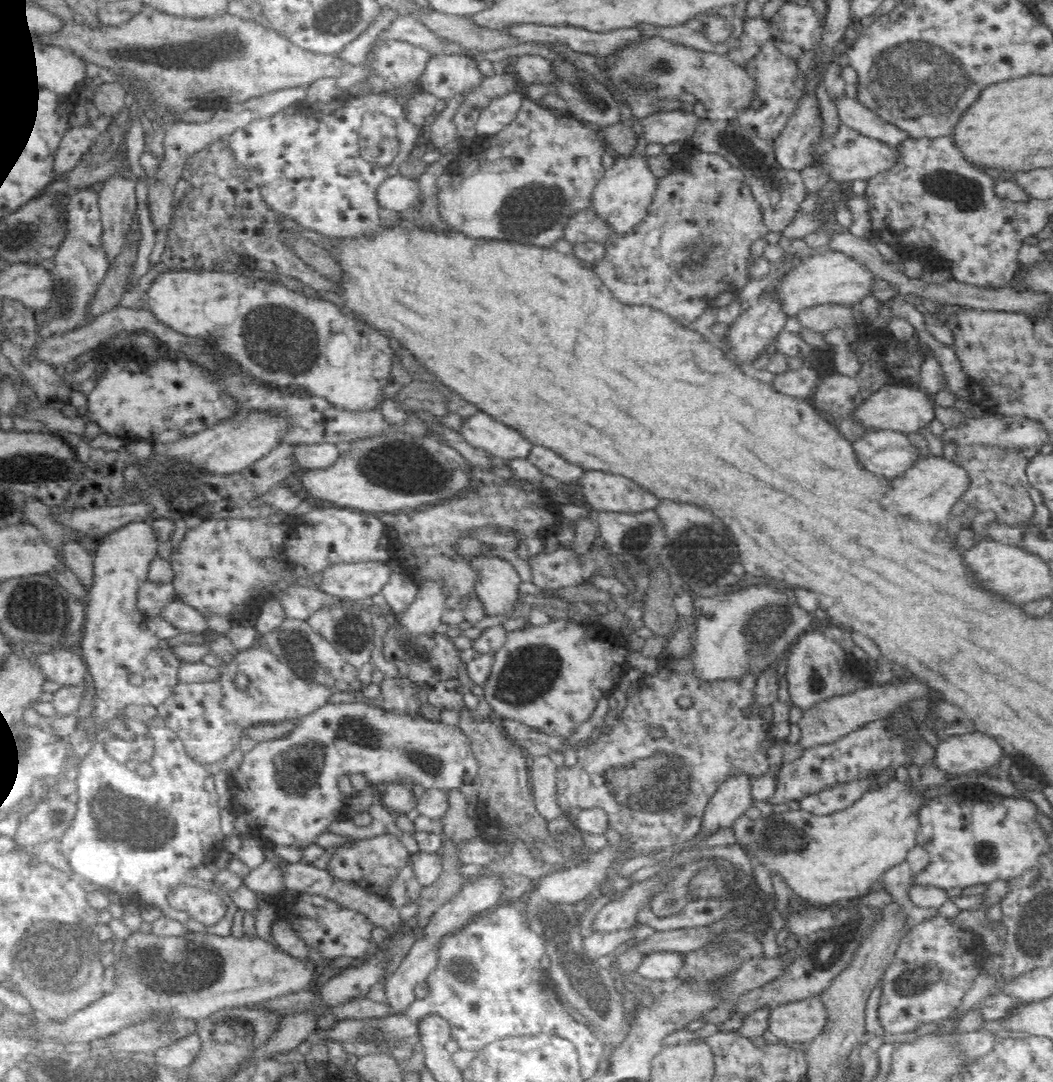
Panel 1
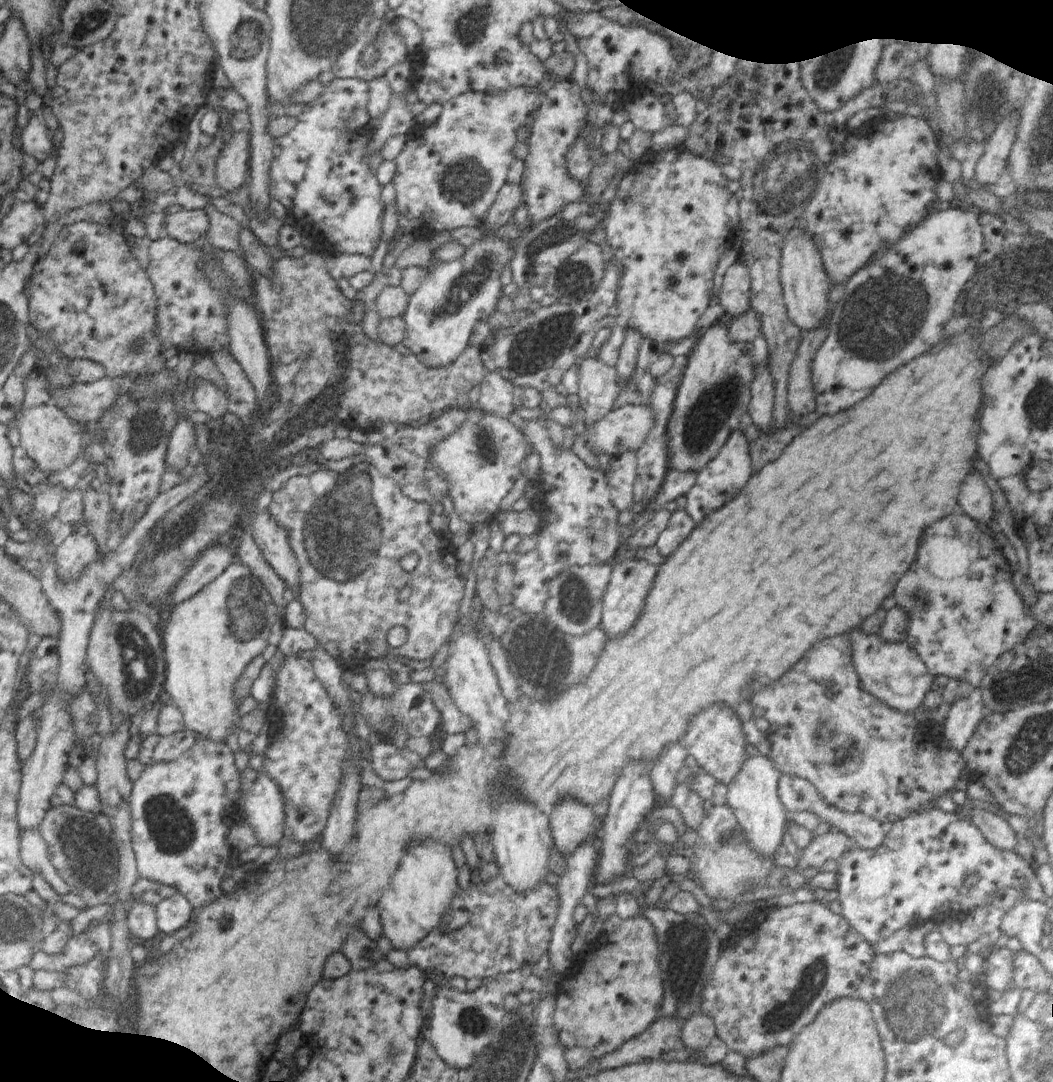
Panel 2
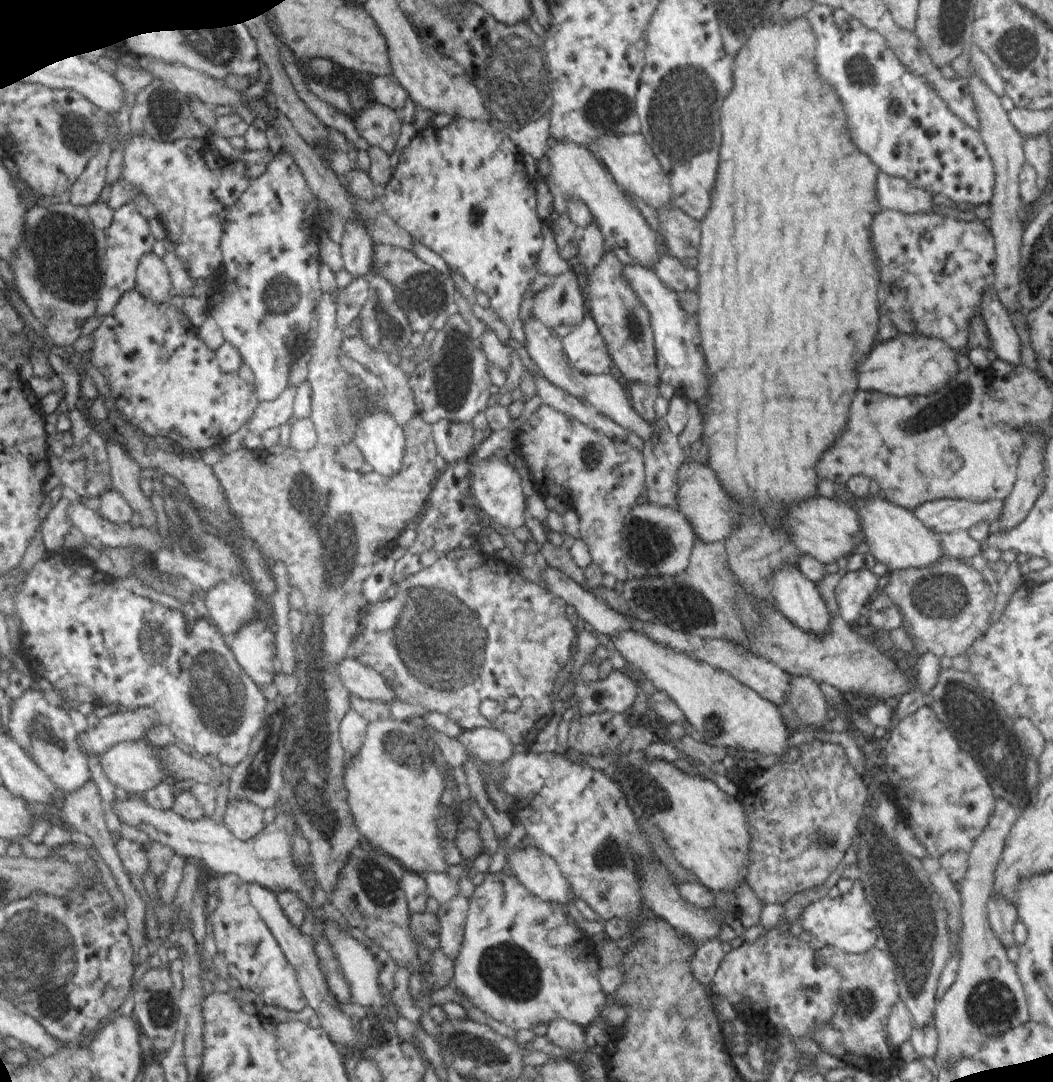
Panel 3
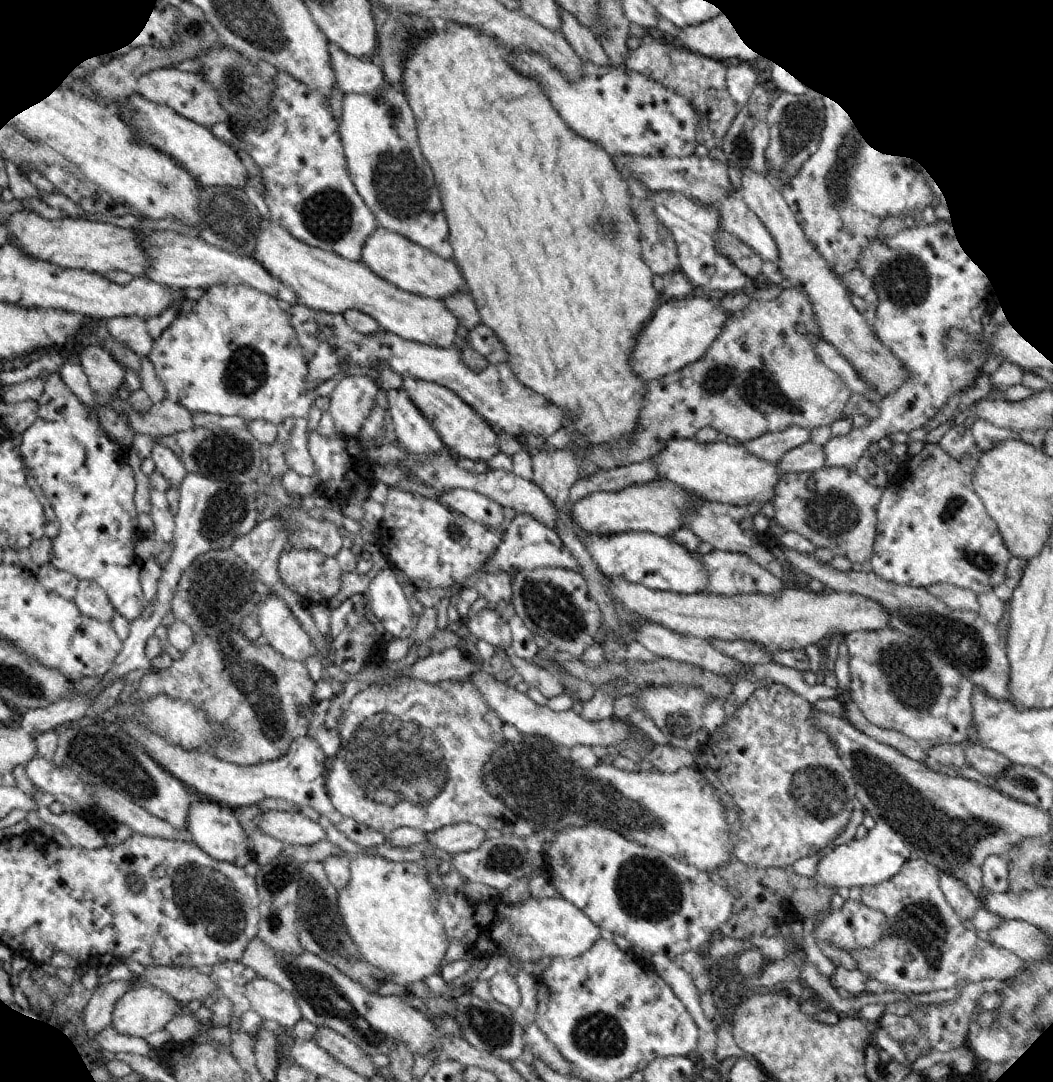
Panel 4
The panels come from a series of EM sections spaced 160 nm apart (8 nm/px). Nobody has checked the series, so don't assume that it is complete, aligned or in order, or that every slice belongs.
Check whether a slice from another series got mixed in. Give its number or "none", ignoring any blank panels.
none

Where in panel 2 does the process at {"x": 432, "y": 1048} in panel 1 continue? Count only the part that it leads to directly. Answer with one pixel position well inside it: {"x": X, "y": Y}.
{"x": 185, "y": 227}

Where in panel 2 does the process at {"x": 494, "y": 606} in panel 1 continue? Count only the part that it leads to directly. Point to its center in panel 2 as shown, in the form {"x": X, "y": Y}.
{"x": 626, "y": 427}

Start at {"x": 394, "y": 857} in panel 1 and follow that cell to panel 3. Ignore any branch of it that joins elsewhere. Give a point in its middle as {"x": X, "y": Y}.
{"x": 169, "y": 384}

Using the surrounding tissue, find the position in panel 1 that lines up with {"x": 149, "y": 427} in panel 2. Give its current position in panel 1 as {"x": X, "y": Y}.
{"x": 627, "y": 993}

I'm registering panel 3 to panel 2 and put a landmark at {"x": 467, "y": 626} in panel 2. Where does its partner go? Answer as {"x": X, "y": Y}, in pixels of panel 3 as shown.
{"x": 588, "y": 622}

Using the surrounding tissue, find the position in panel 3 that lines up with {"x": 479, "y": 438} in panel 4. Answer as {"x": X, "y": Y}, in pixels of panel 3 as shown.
{"x": 652, "y": 379}

